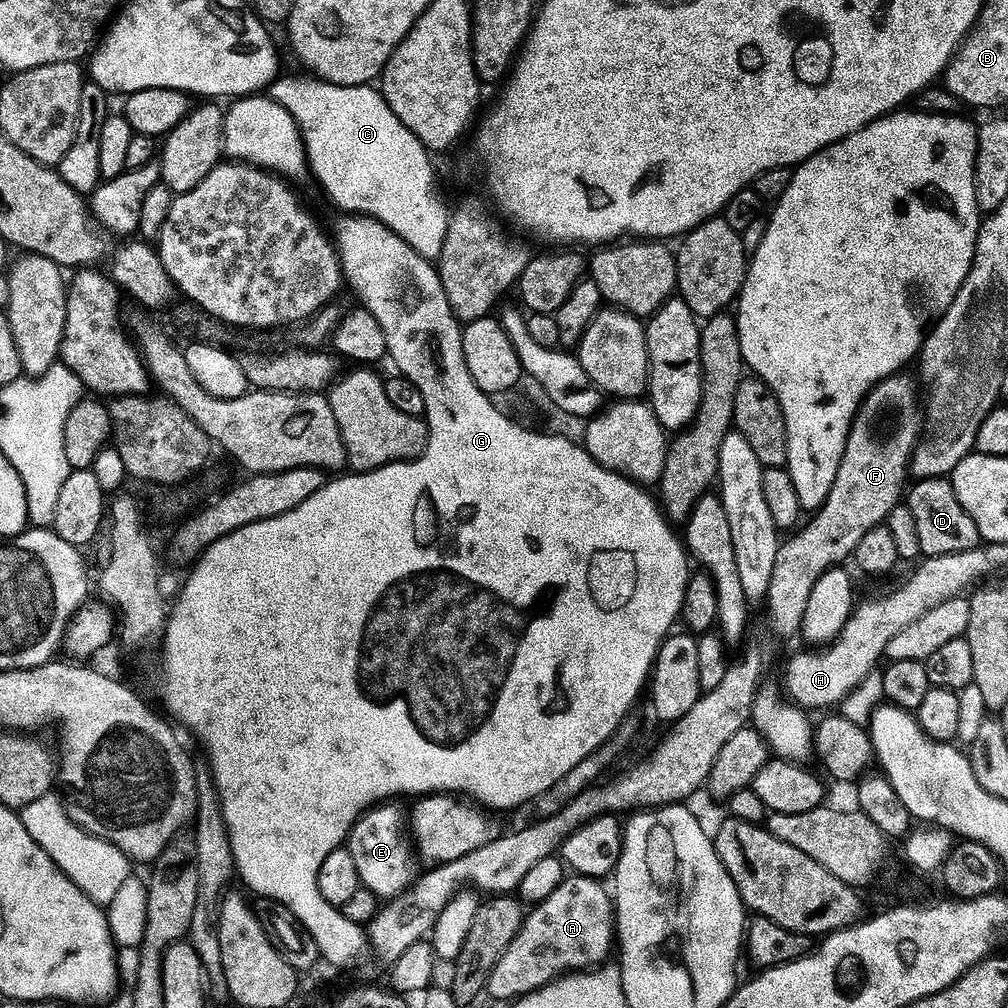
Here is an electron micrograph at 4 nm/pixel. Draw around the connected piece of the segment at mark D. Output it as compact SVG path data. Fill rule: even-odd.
M930 477L917 479L912 488L906 492L908 509L914 513L918 525L918 539L922 542L921 557L962 554L964 551L974 551L981 547L980 531L974 526L974 518L966 514L966 506L958 502L958 494L954 494L951 479L945 477Z

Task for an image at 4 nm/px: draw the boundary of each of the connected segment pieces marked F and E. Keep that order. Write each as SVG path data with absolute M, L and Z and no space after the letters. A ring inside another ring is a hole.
M897 374L886 378L876 385L860 404L859 410L852 423L852 429L846 442L846 454L842 458L842 466L838 470L838 478L826 498L824 507L815 513L813 520L806 528L801 527L792 538L787 538L781 543L776 556L774 572L766 607L771 620L774 622L775 632L784 638L796 638L800 633L810 595L818 580L836 565L848 561L855 555L858 542L874 528L879 528L885 523L896 505L901 503L906 492L904 479L909 479L912 467L912 456L916 447L922 440L920 434L922 426L922 408L920 412L920 396L916 393L916 384L908 374Z
M385 802L365 812L360 821L353 826L346 841L347 850L354 858L354 866L358 866L361 885L384 902L403 895L418 879L416 864L412 861L413 853L408 853L409 839L404 838L406 812L398 805L396 802Z

